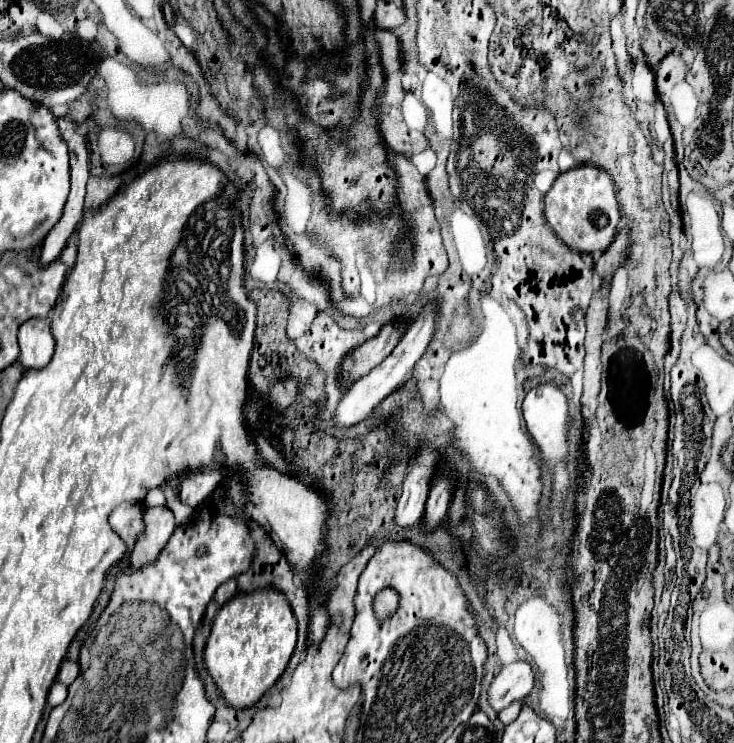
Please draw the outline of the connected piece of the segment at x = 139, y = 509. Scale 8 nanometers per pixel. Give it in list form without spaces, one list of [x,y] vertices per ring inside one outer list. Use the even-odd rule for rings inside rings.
[[[143,503],[119,505],[109,515],[109,525],[125,541],[127,555],[131,555],[141,533],[145,533],[145,505]]]

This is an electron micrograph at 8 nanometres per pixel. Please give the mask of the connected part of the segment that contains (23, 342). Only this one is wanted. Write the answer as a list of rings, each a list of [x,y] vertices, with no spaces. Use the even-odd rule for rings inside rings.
[[[29,319],[19,329],[19,363],[23,369],[41,369],[53,357],[55,337],[47,319]]]

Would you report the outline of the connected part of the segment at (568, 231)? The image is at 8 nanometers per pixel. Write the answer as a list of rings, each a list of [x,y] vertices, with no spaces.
[[[577,167],[561,173],[545,195],[545,219],[557,237],[579,253],[603,253],[617,235],[621,209],[617,205],[613,181],[597,167]]]

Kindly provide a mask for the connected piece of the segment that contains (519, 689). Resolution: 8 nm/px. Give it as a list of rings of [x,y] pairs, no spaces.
[[[527,661],[505,665],[489,687],[489,703],[495,711],[505,709],[517,699],[525,699],[535,687],[535,671]]]

